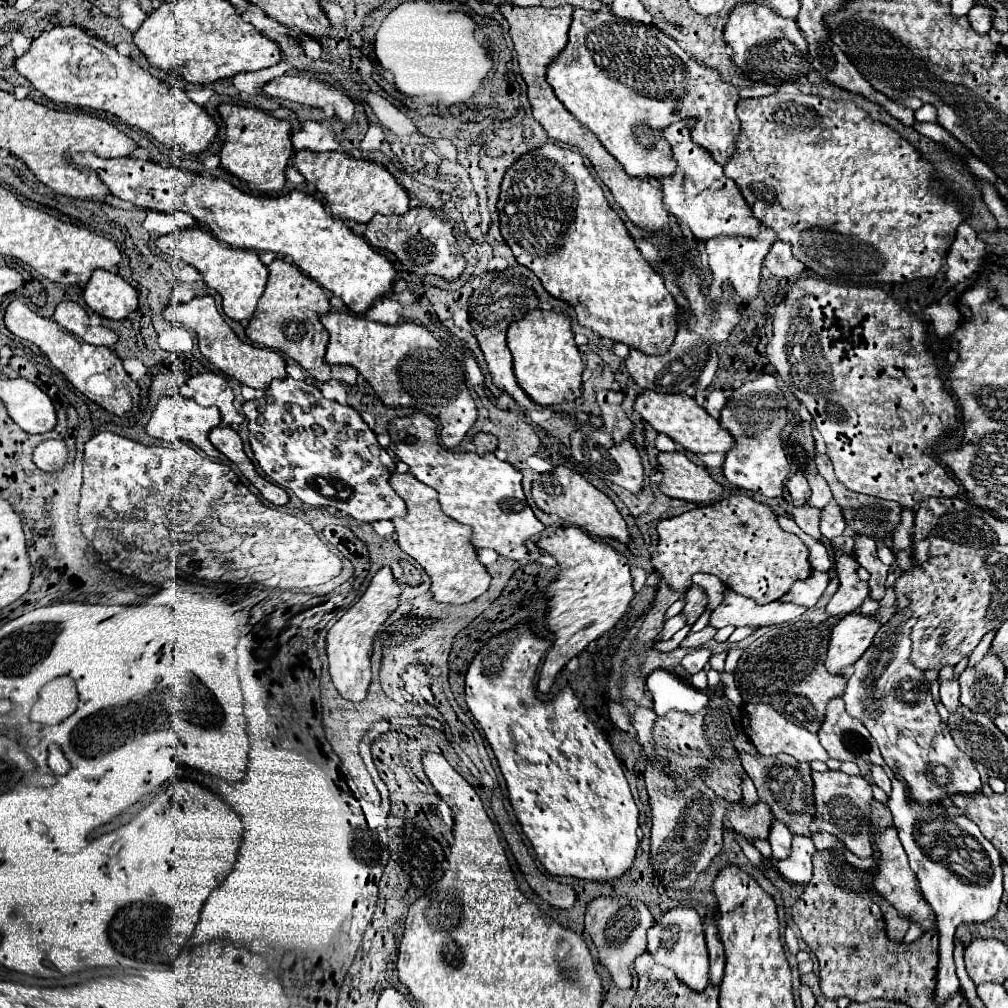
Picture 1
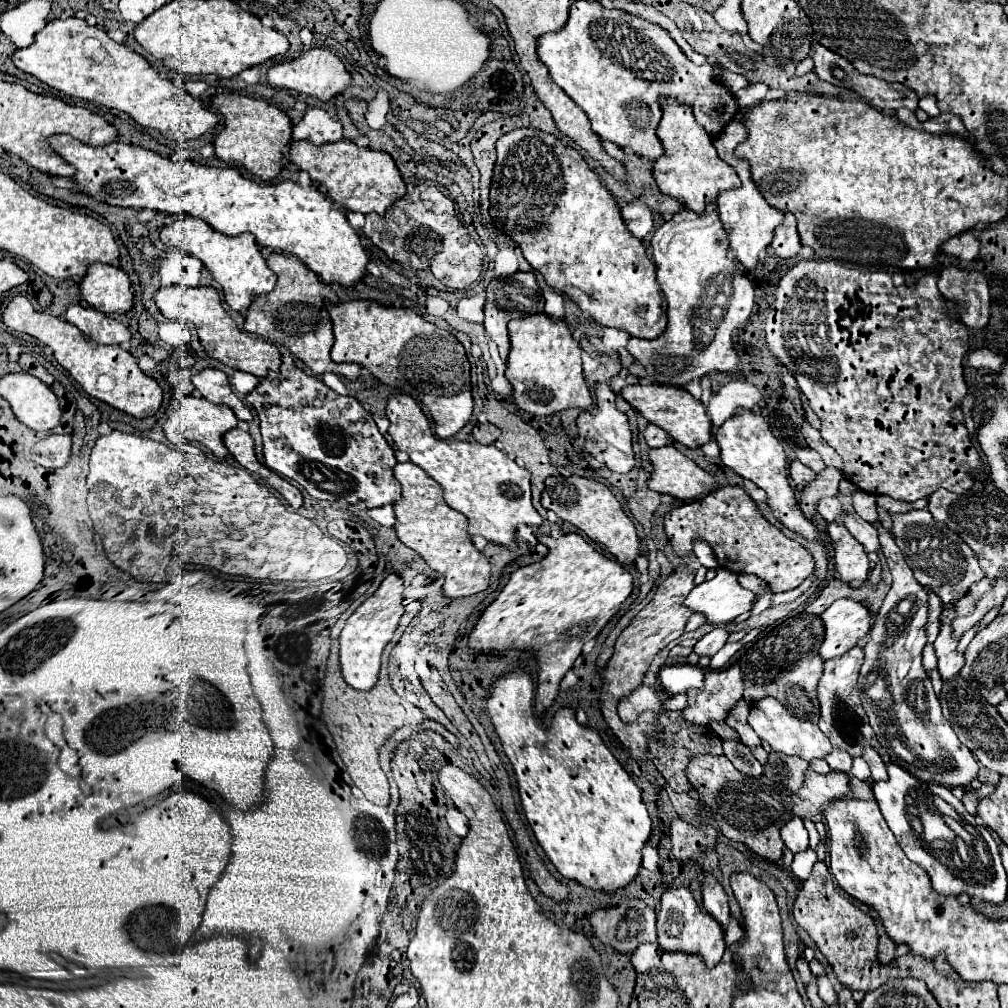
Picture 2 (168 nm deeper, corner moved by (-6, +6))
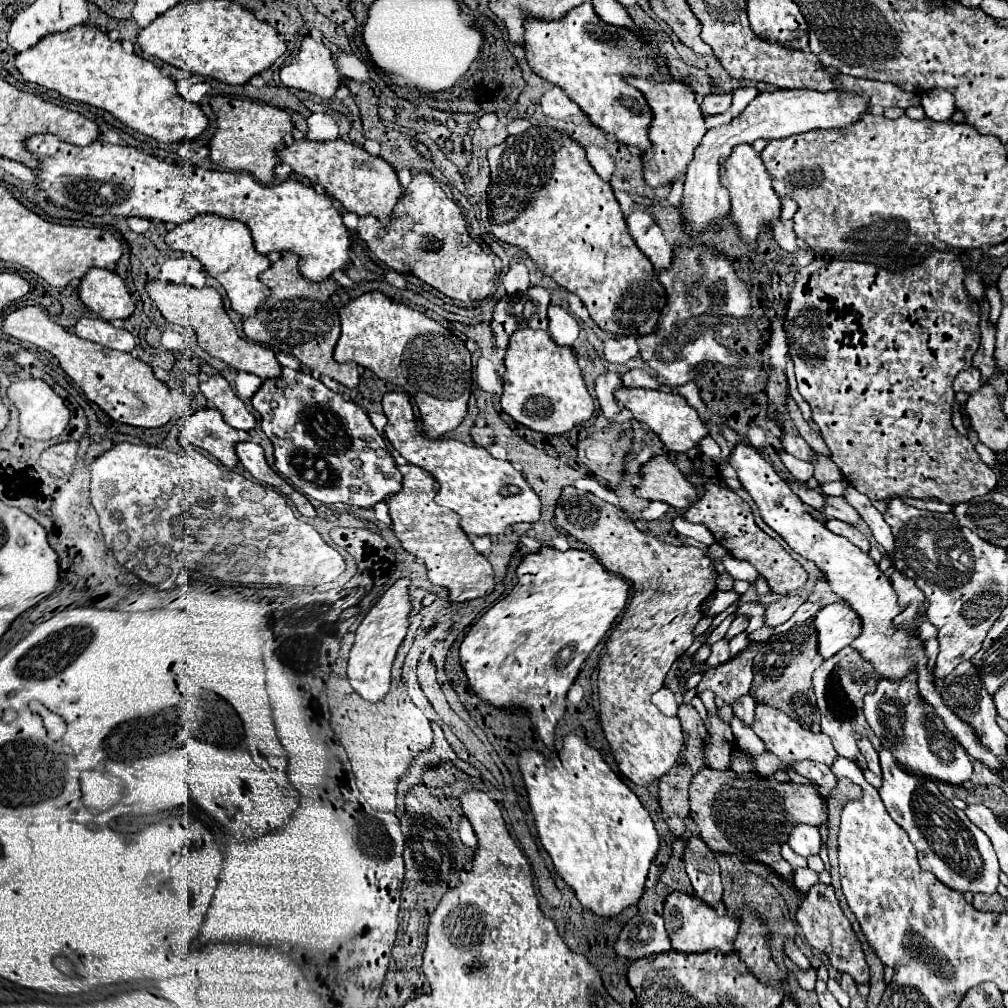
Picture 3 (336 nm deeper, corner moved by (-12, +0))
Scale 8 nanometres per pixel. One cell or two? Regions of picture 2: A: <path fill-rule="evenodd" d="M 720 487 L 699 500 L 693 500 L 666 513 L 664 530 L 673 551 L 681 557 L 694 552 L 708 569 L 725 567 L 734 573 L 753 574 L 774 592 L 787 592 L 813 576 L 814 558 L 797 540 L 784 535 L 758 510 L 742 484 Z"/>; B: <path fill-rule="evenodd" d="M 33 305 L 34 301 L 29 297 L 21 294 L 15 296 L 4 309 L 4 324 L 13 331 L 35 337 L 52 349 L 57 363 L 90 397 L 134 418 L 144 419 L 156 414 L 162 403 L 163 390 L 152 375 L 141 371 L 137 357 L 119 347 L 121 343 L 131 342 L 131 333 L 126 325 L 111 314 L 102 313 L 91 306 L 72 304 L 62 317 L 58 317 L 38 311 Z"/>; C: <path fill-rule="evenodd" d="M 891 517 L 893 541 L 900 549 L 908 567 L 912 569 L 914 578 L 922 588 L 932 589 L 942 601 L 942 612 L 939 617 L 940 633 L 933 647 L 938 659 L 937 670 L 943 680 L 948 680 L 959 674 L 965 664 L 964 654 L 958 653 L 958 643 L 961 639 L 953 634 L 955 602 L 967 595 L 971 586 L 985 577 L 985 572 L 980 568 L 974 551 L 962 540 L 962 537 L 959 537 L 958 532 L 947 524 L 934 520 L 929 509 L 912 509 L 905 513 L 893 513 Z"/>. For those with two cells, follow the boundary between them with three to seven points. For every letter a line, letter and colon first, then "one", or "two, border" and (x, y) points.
A: two, border (692, 551), (691, 543), (696, 538), (702, 538), (709, 545), (721, 566)
B: two, border (61, 317), (73, 324), (87, 337), (97, 342), (106, 345), (115, 343), (119, 345)
C: one

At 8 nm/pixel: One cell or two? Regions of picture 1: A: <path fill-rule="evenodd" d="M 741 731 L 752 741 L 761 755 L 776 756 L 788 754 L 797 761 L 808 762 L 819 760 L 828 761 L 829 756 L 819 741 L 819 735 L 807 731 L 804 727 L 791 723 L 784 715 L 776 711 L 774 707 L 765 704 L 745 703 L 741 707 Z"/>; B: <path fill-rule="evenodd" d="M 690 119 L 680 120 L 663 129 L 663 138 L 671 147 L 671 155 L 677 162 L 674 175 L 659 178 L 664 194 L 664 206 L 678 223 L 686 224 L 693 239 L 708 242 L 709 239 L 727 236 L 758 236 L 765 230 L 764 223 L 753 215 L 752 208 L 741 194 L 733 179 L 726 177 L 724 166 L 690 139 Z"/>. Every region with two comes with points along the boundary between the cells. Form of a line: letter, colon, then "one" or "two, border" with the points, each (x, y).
A: one
B: one

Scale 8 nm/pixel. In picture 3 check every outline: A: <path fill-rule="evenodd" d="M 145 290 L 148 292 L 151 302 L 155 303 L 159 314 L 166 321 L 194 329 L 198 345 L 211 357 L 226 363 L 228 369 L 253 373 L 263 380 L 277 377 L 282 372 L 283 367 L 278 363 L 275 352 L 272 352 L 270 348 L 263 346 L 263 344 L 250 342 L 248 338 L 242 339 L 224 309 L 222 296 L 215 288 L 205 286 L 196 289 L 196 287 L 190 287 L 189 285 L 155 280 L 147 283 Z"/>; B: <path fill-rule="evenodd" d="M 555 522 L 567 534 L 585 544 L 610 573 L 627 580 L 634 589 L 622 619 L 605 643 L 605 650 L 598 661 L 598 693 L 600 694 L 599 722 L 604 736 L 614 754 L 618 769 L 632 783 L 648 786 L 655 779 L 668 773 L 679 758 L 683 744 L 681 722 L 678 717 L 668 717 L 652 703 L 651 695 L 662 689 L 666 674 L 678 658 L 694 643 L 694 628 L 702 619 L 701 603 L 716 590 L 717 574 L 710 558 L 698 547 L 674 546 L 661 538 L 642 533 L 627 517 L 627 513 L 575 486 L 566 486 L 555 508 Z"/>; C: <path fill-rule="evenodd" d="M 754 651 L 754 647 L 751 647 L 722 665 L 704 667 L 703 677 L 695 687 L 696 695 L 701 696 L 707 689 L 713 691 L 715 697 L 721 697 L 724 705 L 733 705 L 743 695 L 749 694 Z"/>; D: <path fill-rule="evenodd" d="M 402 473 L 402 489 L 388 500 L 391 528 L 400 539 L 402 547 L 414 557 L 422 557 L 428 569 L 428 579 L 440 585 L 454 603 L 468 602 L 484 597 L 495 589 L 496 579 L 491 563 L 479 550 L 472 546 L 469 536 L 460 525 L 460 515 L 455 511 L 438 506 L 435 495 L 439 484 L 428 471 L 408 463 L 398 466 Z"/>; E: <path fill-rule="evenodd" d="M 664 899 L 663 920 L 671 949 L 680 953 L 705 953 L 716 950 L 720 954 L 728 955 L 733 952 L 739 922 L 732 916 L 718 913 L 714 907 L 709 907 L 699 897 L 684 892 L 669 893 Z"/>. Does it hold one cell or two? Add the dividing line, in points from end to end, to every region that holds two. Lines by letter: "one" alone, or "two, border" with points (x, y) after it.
A: one
B: one
C: one
D: one
E: one

